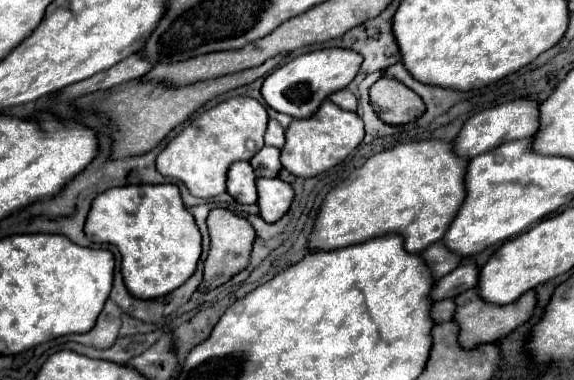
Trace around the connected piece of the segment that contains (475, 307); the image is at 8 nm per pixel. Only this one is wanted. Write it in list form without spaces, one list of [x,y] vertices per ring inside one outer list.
[[[477,287],[457,295],[455,299],[457,303],[457,313],[455,313],[455,321],[459,323],[461,327],[461,333],[459,333],[459,343],[463,349],[473,349],[477,345],[483,345],[483,343],[495,343],[503,337],[507,337],[511,331],[515,331],[517,327],[521,327],[523,323],[527,323],[533,313],[535,313],[535,307],[537,307],[537,293],[531,289],[527,293],[523,293],[517,301],[509,303],[509,305],[495,305],[495,303],[487,303],[485,299],[479,297],[479,291]]]

